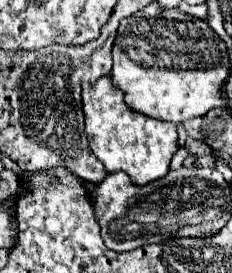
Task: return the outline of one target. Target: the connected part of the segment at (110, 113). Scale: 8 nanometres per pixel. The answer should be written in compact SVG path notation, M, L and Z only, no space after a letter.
M104 76L94 84L82 86L82 110L86 122L86 136L96 158L106 166L108 172L126 172L130 180L138 186L144 186L152 180L158 180L168 174L170 160L178 150L178 134L176 124L148 118L140 112L132 112L116 86L112 86L112 78Z

